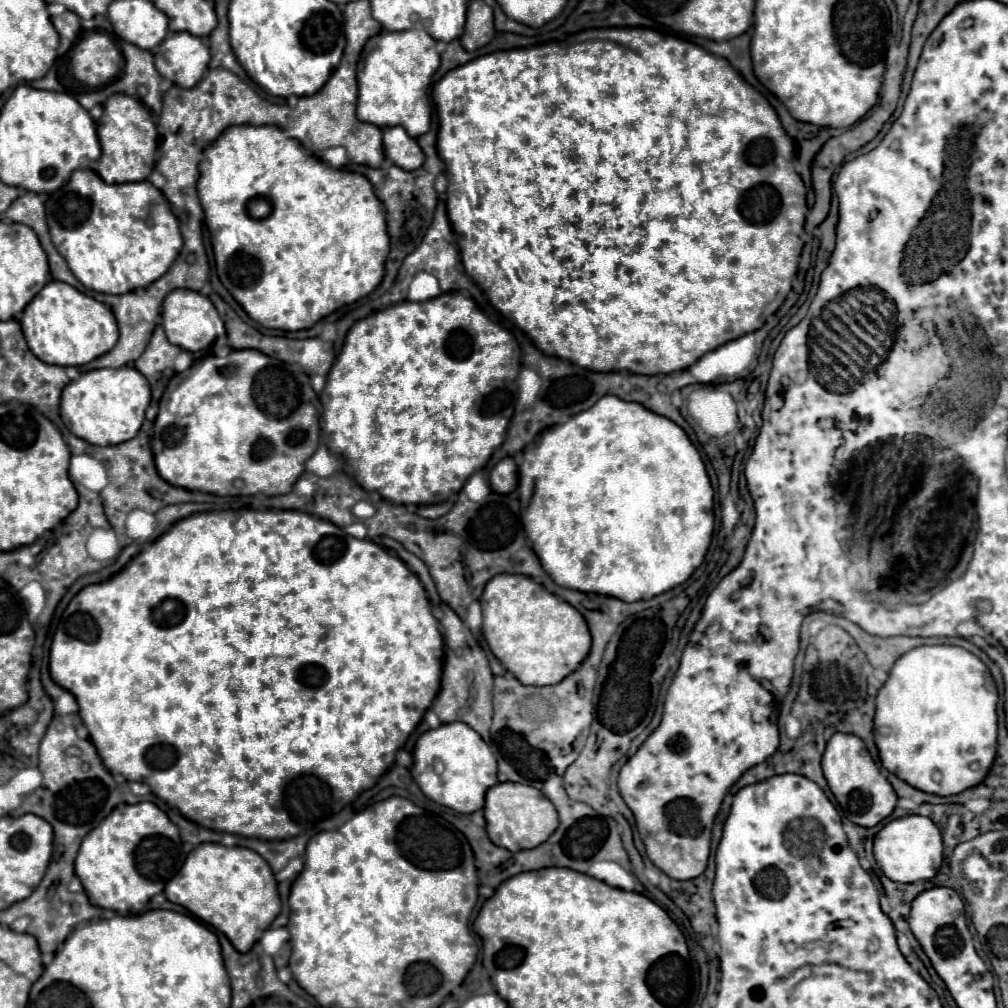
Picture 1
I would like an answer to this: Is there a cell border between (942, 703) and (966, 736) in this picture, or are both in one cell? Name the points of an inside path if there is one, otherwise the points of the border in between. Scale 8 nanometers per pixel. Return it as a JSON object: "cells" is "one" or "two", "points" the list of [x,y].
{"cells":"one","points":[[958,718]]}

